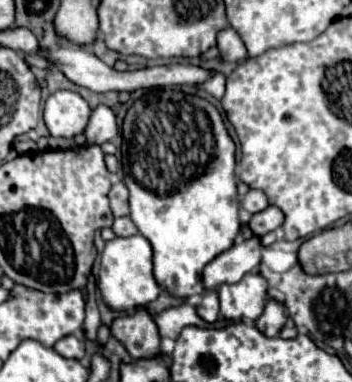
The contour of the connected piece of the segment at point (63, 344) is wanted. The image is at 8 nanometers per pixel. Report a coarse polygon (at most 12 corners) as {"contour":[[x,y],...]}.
{"contour":[[77,335],[59,339],[53,349],[71,359],[85,355],[85,345]]}

